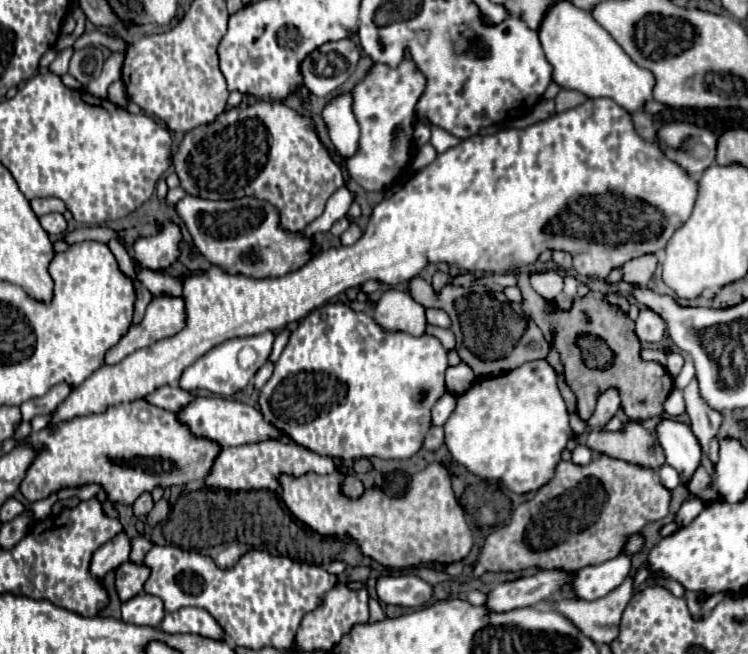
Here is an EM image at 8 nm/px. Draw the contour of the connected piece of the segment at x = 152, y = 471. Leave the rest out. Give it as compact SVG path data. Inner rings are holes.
M146 400L118 404L102 414L78 416L56 428L44 428L38 434L30 434L28 442L32 442L38 448L38 458L30 466L20 486L28 502L42 500L64 486L82 486L96 482L108 492L108 498L112 502L134 504L134 500L142 492L152 492L158 486L170 488L170 486L204 482L204 478L210 474L210 468L214 466L214 456L222 452L222 444L214 444L214 440L194 440L194 436L190 436L190 428L186 428L186 424L178 424L174 412L152 406Z

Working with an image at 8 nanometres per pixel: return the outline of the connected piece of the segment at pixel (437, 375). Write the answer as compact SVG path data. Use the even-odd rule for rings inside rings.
M328 302L322 308L312 310L302 322L300 326L290 334L290 342L284 348L282 356L276 362L276 370L272 374L272 378L266 382L266 386L260 392L260 410L264 414L264 418L268 422L272 422L274 426L282 428L296 444L320 454L320 456L330 456L330 458L360 458L360 456L378 456L378 458L410 458L414 456L422 442L424 436L430 428L430 408L434 406L434 402L446 392L444 386L444 370L448 368L448 358L446 358L446 350L440 344L440 340L436 336L410 336L404 332L386 332L366 314L366 312L352 312L346 304L334 304Z

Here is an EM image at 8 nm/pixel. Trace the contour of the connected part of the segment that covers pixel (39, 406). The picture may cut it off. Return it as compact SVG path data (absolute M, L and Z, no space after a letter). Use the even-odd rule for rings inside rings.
M56 384L46 396L40 398L32 398L26 400L20 408L22 408L22 420L30 422L34 416L46 416L52 414L56 410L58 404L62 404L62 400L66 400L66 396L72 392L72 388L68 384Z

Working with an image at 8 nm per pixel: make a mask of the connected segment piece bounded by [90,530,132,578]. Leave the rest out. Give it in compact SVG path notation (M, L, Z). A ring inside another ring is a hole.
M122 530L114 540L106 542L104 546L100 546L94 556L92 556L92 564L90 564L90 570L92 574L96 574L98 578L106 576L110 570L118 568L120 564L128 562L130 558L130 536Z

